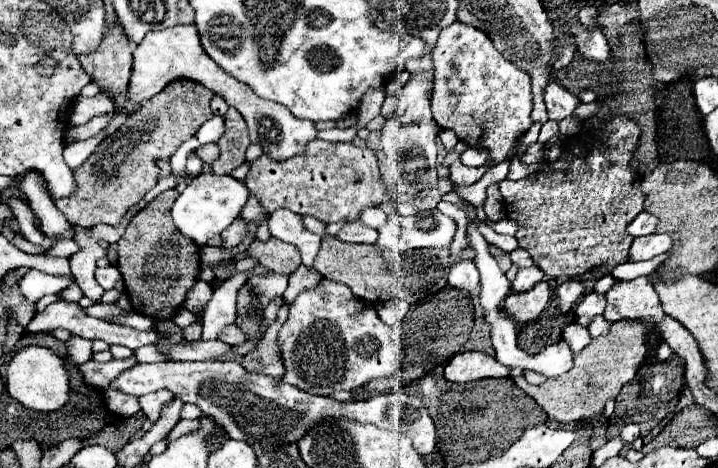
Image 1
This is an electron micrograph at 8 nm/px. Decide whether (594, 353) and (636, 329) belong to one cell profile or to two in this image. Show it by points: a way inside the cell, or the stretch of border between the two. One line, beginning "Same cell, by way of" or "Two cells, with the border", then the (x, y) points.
Same cell, by way of (615, 347)

